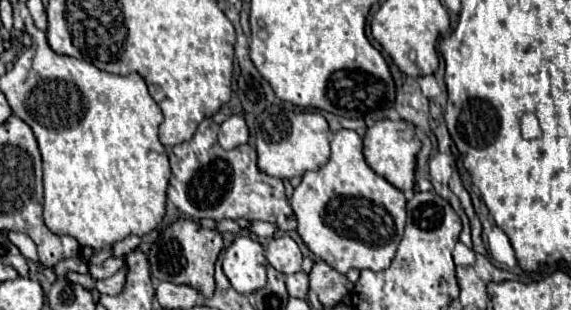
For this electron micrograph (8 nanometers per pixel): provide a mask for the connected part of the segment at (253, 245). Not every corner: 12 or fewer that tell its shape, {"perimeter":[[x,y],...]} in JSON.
{"perimeter":[[241,234],[223,256],[239,294],[265,284],[261,244]]}

